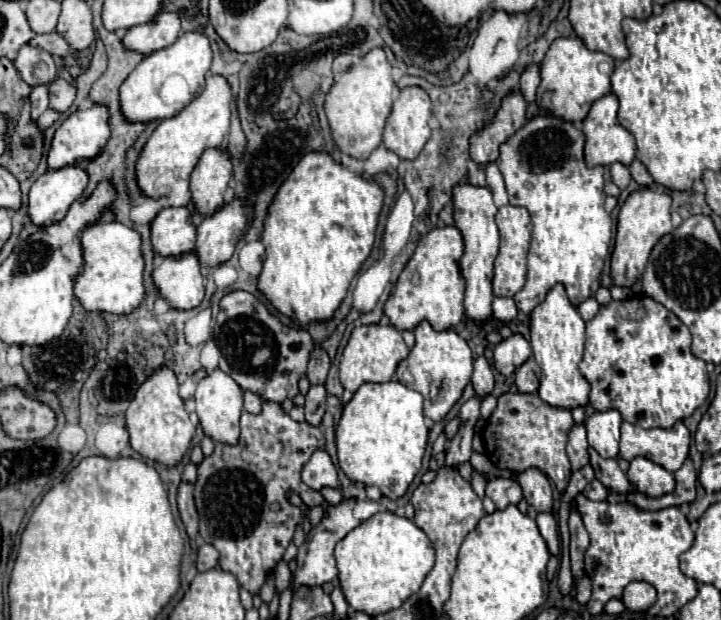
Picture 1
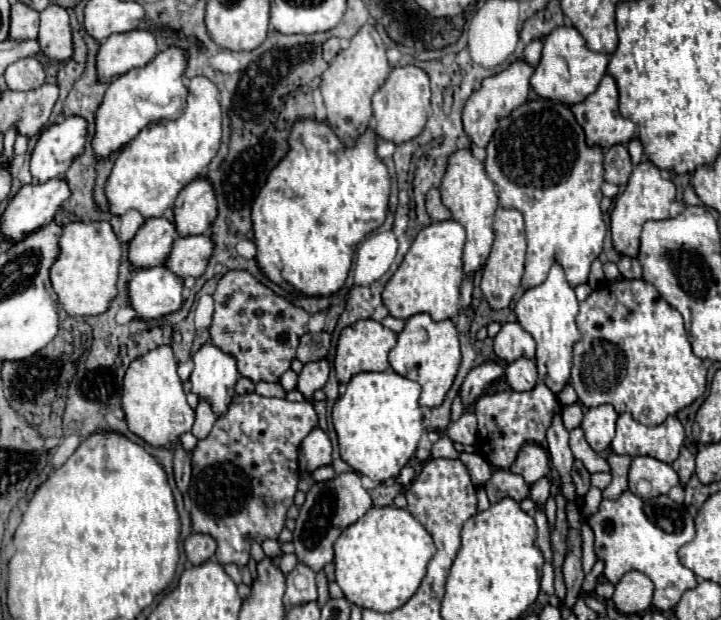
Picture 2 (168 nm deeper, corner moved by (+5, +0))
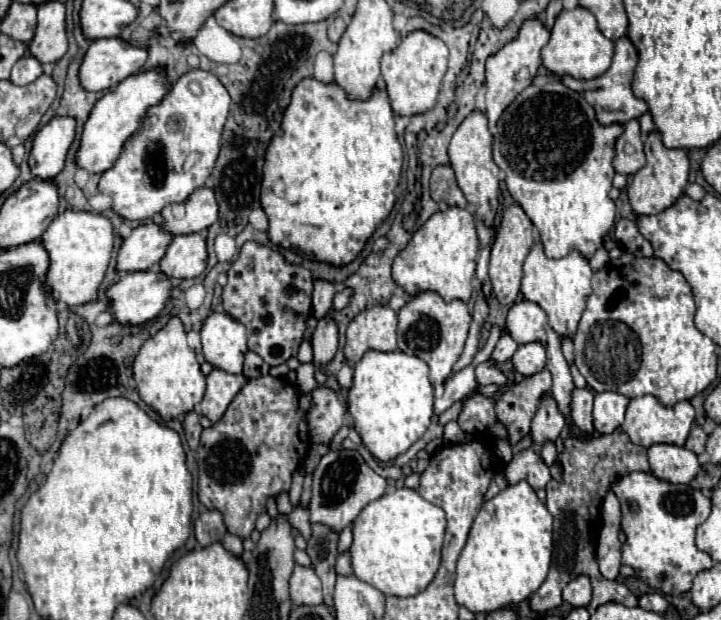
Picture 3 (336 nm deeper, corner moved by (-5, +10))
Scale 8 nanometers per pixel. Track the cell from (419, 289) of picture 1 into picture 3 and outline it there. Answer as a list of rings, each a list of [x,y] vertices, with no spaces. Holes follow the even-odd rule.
[[[447,208],[447,210],[439,210],[435,212],[411,238],[411,242],[405,246],[405,250],[401,250],[393,262],[393,280],[409,294],[415,296],[421,290],[431,290],[431,292],[439,292],[443,296],[445,302],[449,300],[469,300],[471,292],[476,286],[476,266],[479,256],[479,239],[475,232],[475,216],[469,210],[463,208]]]

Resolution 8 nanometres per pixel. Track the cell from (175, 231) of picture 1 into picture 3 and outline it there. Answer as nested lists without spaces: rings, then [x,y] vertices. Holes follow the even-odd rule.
[[[147,222],[133,228],[131,236],[123,240],[117,252],[117,270],[119,272],[143,272],[153,270],[163,258],[171,234],[163,232],[157,224]]]

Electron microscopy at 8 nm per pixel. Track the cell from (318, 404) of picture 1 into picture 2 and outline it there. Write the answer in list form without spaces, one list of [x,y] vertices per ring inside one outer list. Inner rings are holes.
[[[319,360],[319,362],[309,362],[303,366],[297,382],[297,390],[305,396],[305,400],[313,402],[313,394],[321,390],[329,380],[329,362]]]

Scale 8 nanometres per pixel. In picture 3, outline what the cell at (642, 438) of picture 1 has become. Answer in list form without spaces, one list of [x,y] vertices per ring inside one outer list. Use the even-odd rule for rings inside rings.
[[[641,396],[641,398],[633,398],[629,402],[625,422],[621,428],[631,438],[633,444],[643,444],[645,448],[659,444],[659,442],[683,446],[687,440],[687,434],[693,426],[693,420],[695,420],[695,408],[691,406],[689,400],[677,402],[675,406],[663,406],[657,402],[655,396]]]

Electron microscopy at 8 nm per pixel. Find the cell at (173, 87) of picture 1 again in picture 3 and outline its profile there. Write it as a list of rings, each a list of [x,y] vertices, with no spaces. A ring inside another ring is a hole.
[[[153,68],[147,72],[131,74],[113,92],[107,92],[93,106],[93,110],[83,126],[81,144],[75,154],[75,164],[79,168],[87,170],[89,174],[101,174],[107,168],[111,168],[115,164],[115,160],[119,158],[125,140],[141,126],[147,108],[153,104],[159,104],[161,98],[167,94],[167,90],[169,90],[169,84],[167,84],[167,78],[163,76],[163,70]]]

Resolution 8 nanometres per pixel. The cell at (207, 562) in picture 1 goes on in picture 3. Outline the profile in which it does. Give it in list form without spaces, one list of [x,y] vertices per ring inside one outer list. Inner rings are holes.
[[[205,510],[195,520],[195,538],[201,546],[209,546],[213,542],[221,542],[227,534],[223,518],[217,510]]]

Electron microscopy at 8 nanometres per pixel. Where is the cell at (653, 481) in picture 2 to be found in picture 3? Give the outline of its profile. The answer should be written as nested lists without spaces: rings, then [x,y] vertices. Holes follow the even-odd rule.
[[[653,444],[649,448],[649,464],[655,478],[671,484],[689,484],[701,470],[697,454],[675,444]]]

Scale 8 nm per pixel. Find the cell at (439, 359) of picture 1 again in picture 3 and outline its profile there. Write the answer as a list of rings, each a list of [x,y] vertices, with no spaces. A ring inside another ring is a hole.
[[[417,292],[411,296],[405,306],[397,312],[399,324],[397,324],[397,346],[405,354],[419,356],[429,366],[429,378],[433,384],[443,384],[445,378],[451,376],[453,364],[459,360],[459,354],[463,352],[471,314],[463,300],[451,300],[445,302],[437,292]]]

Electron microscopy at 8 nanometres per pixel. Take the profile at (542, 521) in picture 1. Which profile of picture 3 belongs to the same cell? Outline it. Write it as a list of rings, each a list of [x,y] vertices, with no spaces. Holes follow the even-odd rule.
[[[545,442],[541,446],[541,458],[545,460],[547,466],[551,466],[555,460],[557,460],[557,448],[555,448],[555,442]]]

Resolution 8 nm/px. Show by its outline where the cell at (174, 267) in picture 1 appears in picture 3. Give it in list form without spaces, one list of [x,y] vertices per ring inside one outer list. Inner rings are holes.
[[[161,272],[123,274],[113,286],[109,286],[105,290],[105,294],[109,298],[109,308],[113,312],[113,322],[123,324],[123,326],[133,326],[133,324],[145,324],[145,322],[153,320],[163,310],[165,302],[169,300],[171,288],[173,288],[171,280]]]

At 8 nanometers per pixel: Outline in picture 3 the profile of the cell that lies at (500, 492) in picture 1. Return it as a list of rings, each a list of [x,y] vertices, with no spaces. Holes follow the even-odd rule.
[[[523,450],[513,456],[513,460],[505,468],[505,478],[509,484],[517,484],[527,480],[535,490],[545,488],[551,480],[549,466],[535,450]]]

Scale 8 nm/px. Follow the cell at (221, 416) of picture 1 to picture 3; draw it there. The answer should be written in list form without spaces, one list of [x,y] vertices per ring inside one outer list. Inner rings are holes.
[[[213,310],[201,328],[201,344],[207,362],[231,374],[241,374],[247,352],[247,330],[223,310]]]

